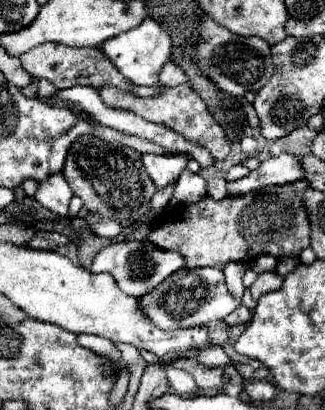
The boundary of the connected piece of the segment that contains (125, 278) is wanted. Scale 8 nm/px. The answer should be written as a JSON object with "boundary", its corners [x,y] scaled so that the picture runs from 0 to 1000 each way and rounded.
{"boundary":[[[449,583],[406,593],[351,593],[302,617],[302,666],[338,666],[357,680],[363,700],[388,720],[412,720],[412,724],[431,724],[437,715],[474,705],[474,695],[492,695],[511,676],[523,676],[560,651],[566,651],[566,627],[554,617],[498,612],[462,598]]]}

